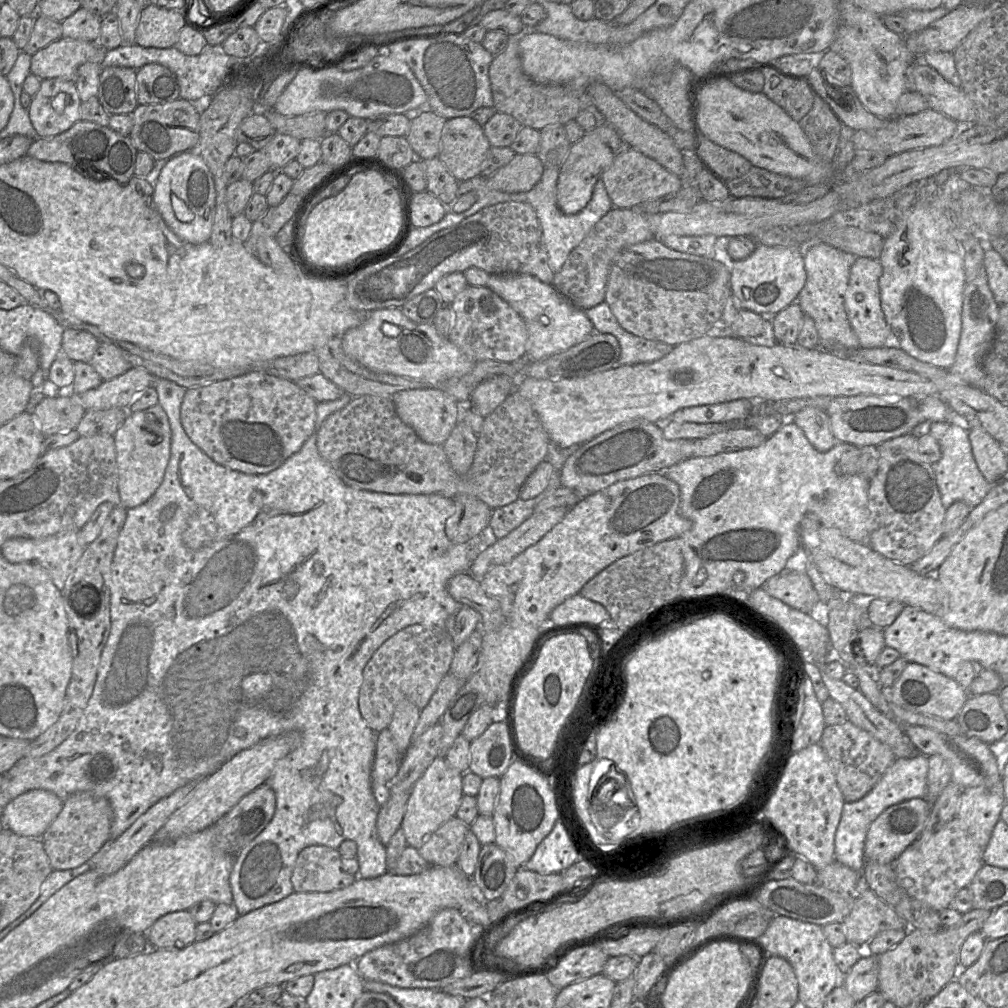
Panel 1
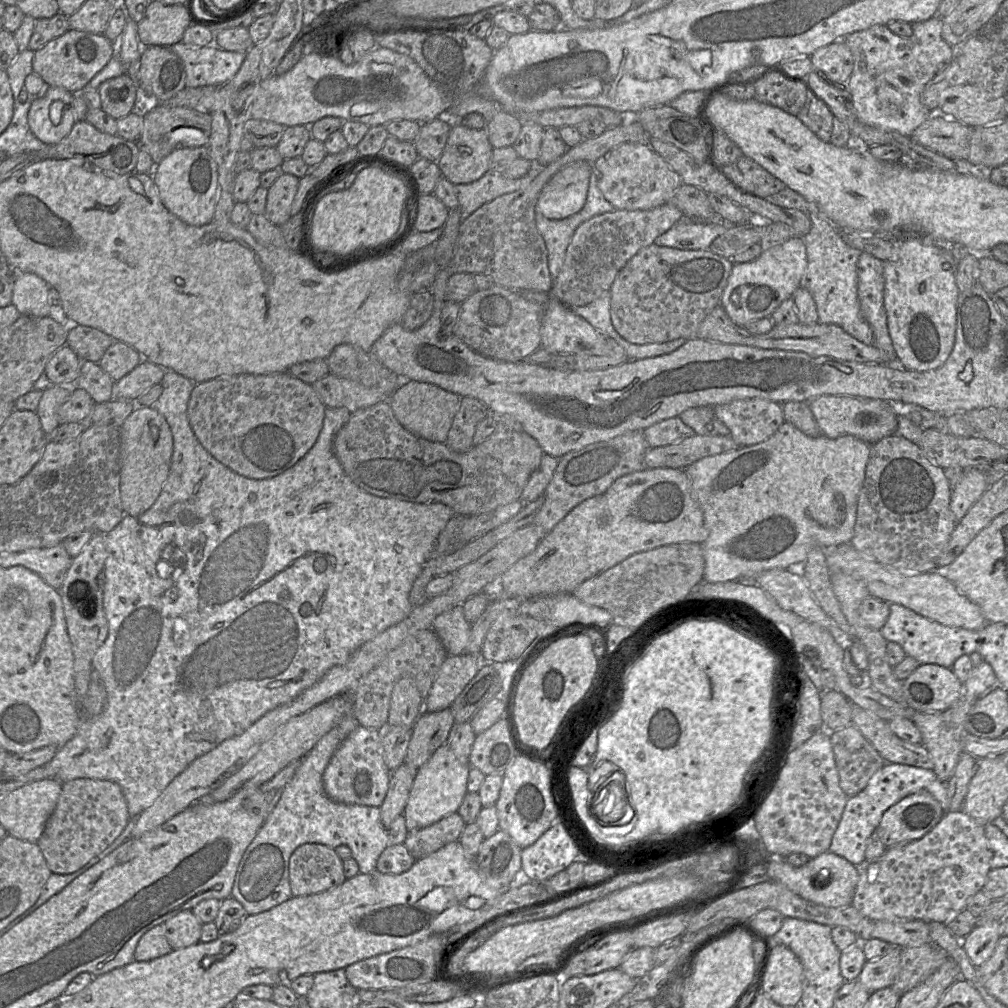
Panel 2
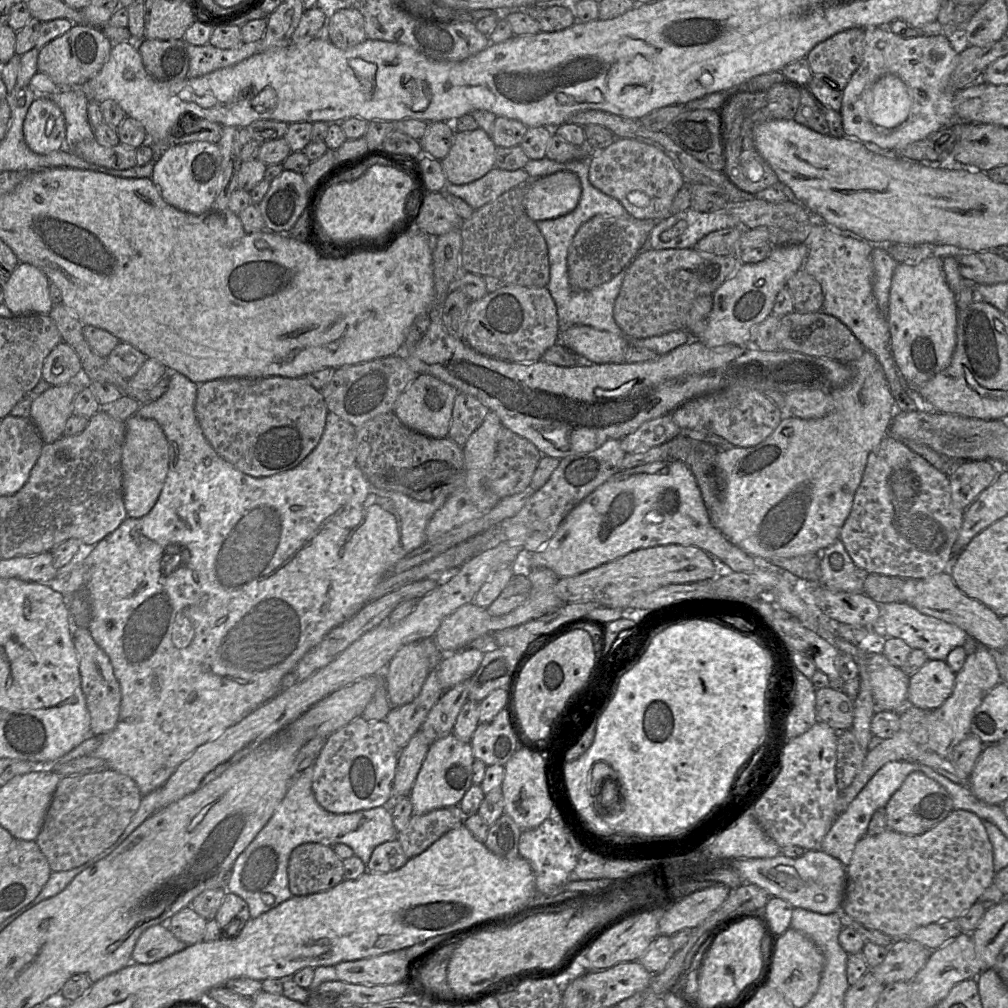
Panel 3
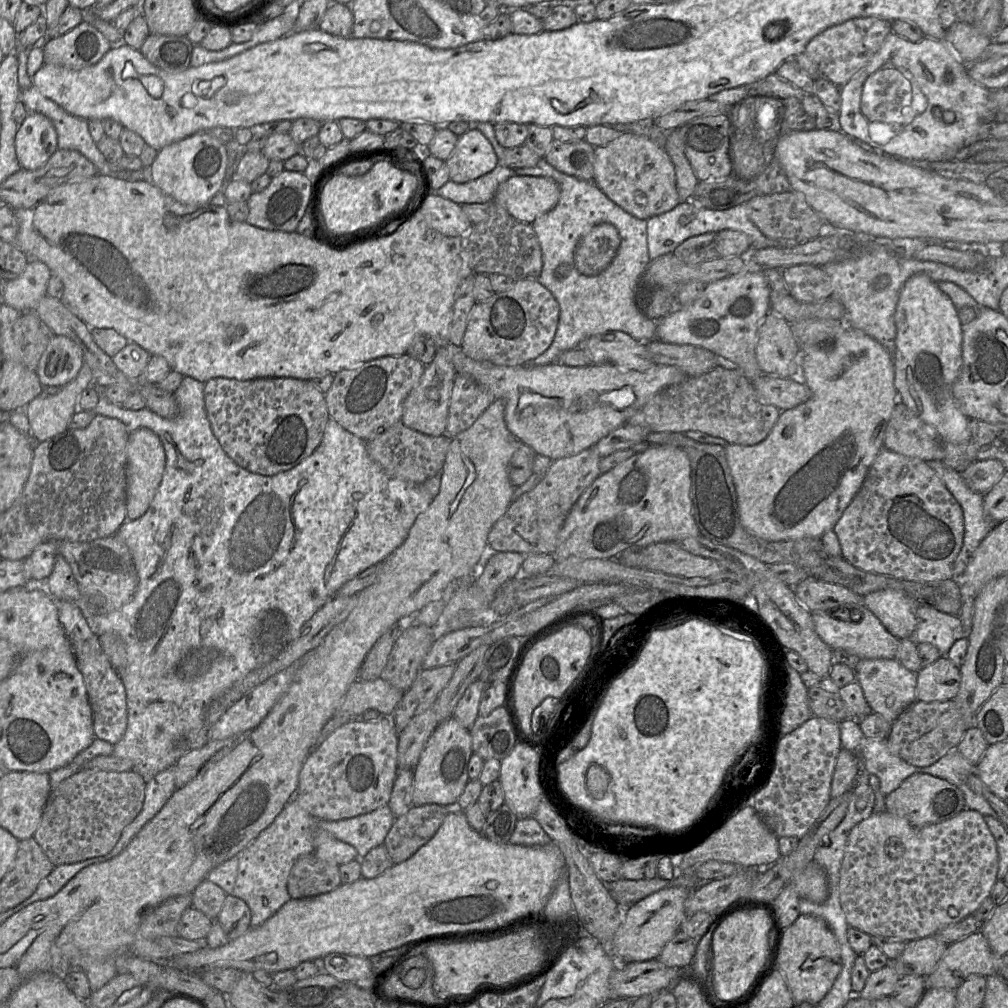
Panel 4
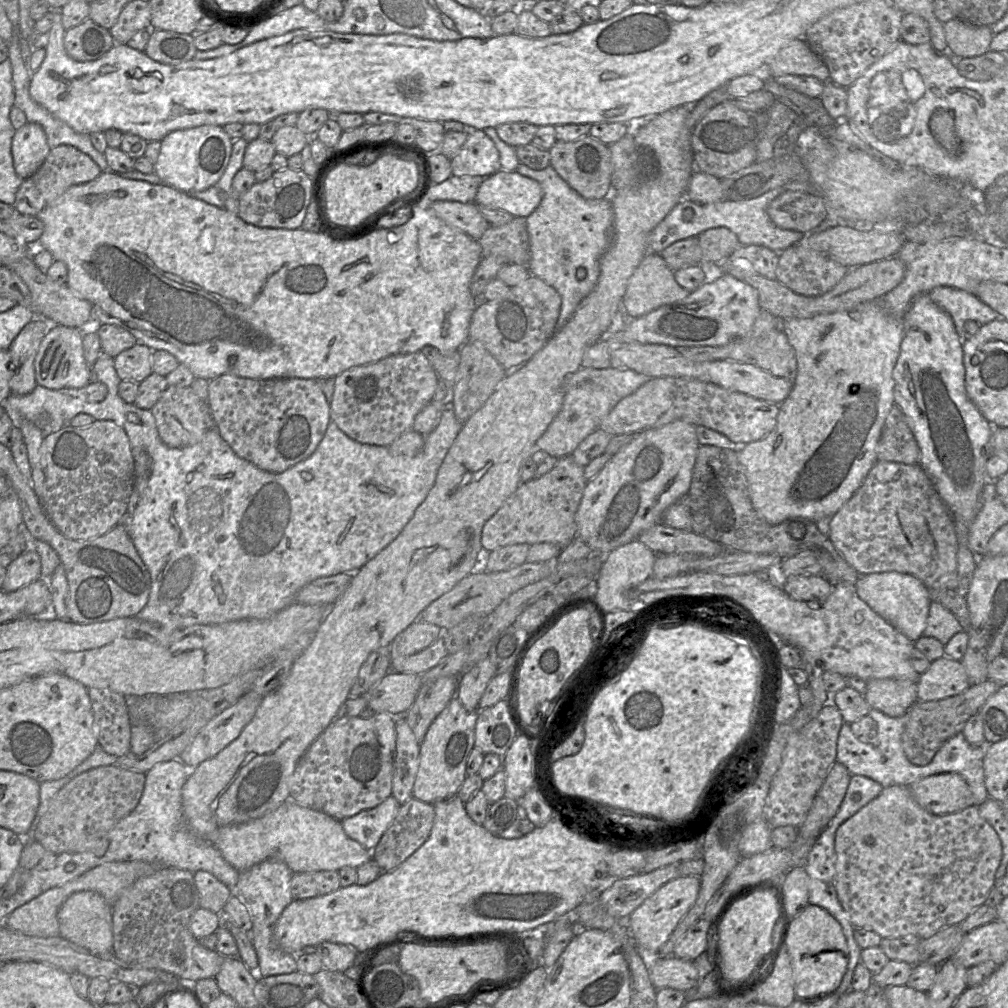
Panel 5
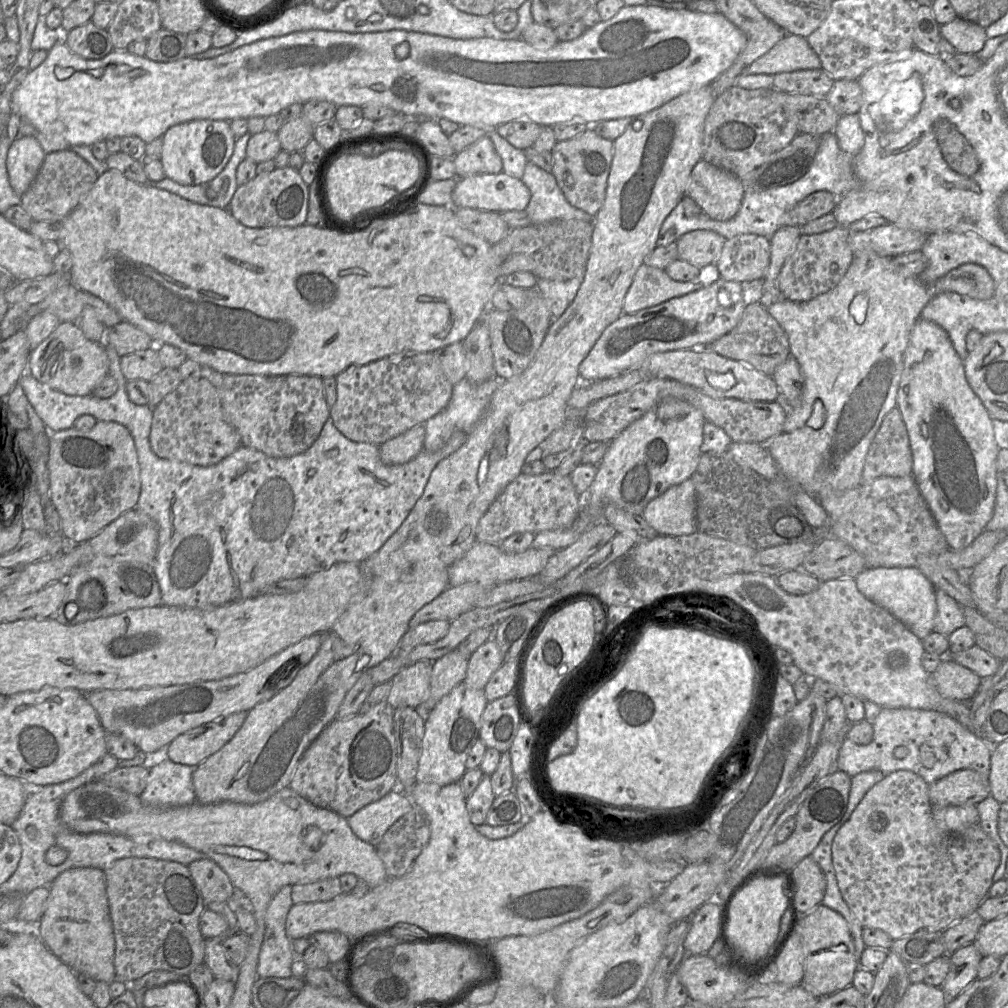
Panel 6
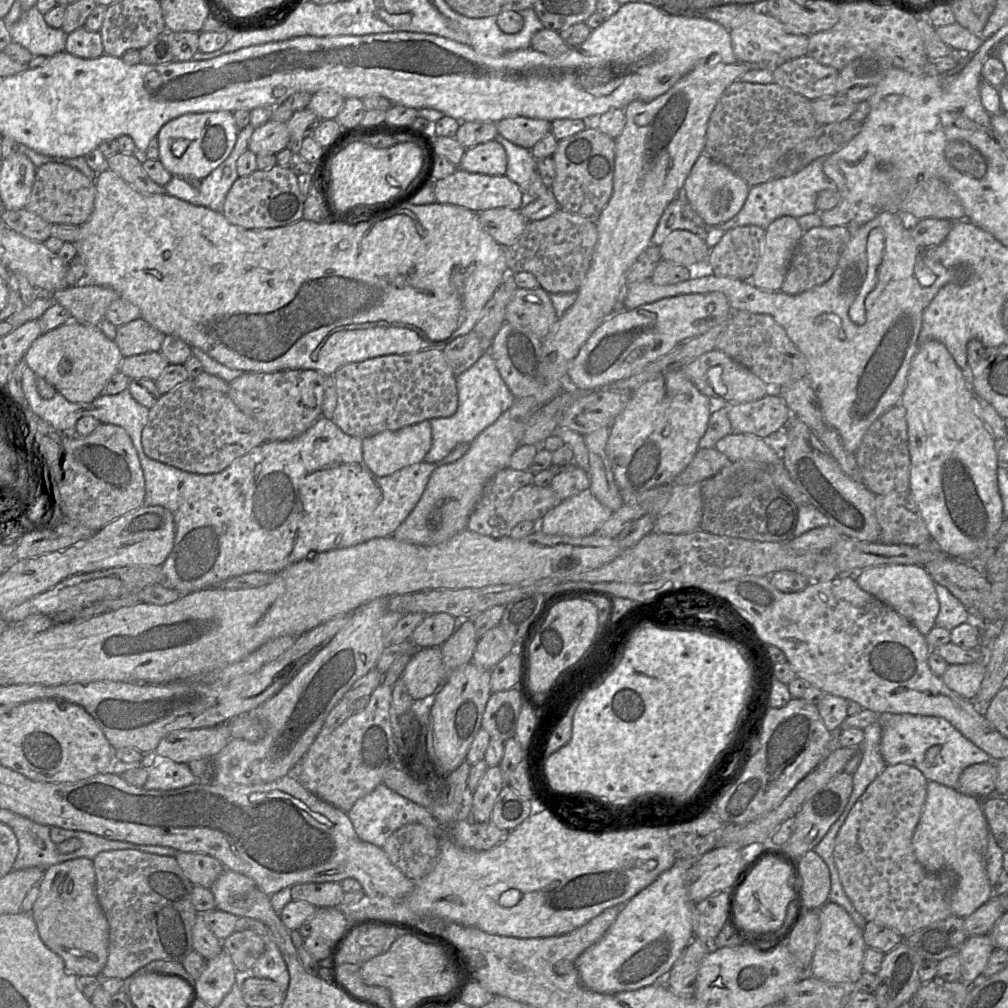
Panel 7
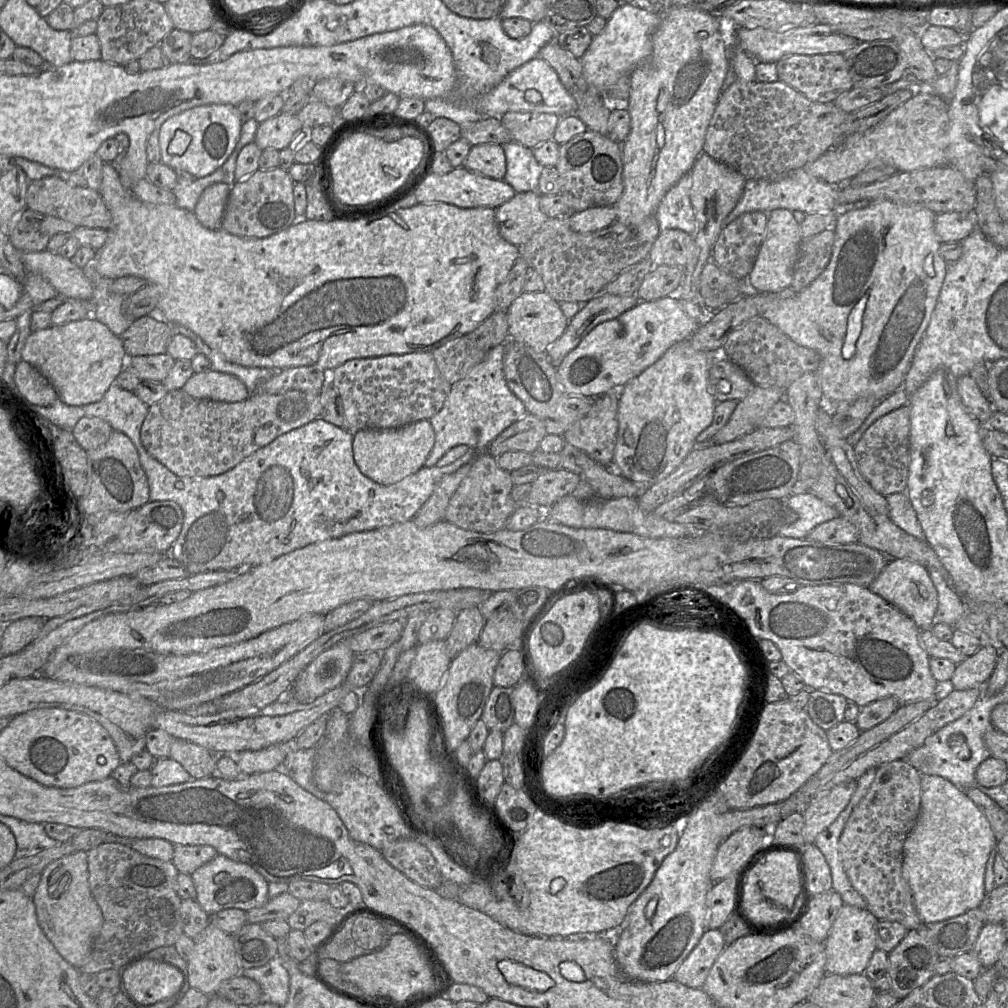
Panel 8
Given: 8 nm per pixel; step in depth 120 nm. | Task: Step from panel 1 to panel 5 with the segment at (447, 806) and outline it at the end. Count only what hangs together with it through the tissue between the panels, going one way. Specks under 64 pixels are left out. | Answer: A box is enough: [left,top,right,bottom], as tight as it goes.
[412,697,478,803]

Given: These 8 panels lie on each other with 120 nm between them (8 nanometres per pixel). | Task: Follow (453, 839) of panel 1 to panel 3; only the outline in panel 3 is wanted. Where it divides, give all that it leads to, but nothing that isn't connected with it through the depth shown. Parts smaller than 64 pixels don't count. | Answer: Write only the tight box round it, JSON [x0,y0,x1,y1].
[396,805,465,859]

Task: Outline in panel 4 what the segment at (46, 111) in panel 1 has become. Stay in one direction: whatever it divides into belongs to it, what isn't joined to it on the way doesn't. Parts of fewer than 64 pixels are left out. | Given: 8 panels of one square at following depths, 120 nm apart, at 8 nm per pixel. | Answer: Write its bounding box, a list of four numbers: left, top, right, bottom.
[15,112,58,169]

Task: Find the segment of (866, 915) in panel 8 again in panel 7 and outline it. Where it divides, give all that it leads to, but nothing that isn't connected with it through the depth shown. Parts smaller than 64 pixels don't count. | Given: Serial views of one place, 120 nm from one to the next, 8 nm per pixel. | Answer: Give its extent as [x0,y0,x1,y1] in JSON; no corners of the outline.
[809,901,867,984]

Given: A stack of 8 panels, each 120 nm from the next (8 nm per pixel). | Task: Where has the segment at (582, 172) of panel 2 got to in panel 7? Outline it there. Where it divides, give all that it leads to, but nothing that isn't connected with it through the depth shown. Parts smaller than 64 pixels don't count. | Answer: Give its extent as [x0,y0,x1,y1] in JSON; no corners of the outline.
[434,168,527,213]

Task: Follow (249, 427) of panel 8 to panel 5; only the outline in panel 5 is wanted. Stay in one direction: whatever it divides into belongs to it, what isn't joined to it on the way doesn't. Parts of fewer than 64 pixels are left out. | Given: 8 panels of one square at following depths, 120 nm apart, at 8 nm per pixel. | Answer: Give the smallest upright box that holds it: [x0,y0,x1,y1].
[150,386,215,448]

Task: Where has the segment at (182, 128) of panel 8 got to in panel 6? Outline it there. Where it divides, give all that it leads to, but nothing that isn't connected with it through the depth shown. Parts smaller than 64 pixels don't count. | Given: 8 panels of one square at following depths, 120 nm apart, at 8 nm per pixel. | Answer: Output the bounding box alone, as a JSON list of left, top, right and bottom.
[159,120,236,185]

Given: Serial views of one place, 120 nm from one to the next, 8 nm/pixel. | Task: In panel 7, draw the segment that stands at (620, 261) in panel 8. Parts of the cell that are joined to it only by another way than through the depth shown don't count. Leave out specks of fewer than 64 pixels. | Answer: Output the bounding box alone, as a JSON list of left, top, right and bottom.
[504,208,597,293]

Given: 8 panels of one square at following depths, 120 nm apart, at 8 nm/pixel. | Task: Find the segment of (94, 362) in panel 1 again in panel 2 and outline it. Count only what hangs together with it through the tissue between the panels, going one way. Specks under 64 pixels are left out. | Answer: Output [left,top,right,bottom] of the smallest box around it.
[98,341,142,382]

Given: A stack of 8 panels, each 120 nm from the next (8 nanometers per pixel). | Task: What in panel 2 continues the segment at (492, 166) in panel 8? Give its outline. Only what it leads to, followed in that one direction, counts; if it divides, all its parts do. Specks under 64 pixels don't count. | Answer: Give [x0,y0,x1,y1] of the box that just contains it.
[437,121,492,185]

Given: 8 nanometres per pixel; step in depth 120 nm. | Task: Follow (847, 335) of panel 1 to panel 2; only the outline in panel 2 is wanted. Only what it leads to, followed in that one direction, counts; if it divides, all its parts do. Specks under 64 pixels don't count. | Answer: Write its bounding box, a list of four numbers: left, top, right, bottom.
[800,206,873,345]

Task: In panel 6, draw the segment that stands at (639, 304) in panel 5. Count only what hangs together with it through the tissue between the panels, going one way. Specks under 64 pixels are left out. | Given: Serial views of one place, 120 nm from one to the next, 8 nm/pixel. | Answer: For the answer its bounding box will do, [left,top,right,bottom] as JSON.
[623,263,705,313]

